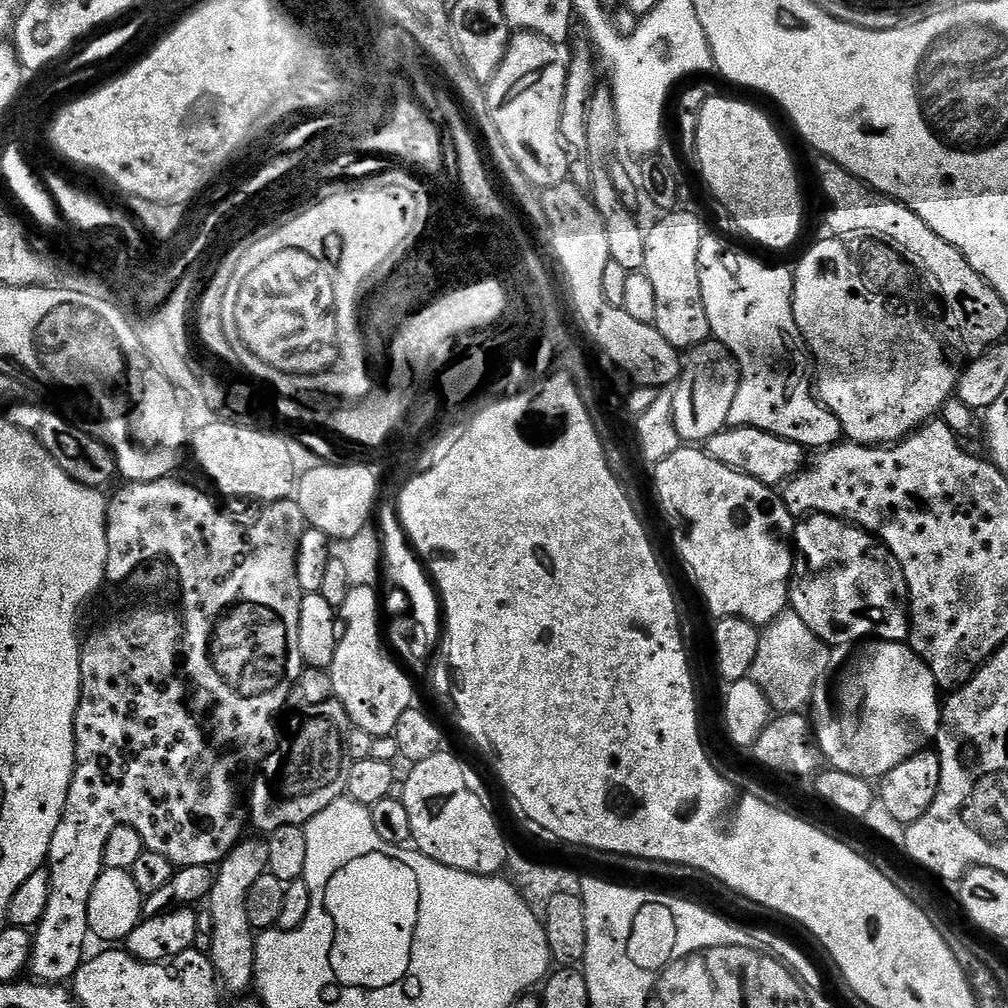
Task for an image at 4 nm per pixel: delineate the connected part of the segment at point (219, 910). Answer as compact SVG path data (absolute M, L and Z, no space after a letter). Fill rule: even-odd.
M241 839L236 847L228 851L214 872L212 889L206 901L206 911L214 922L214 936L210 959L212 968L218 977L218 983L225 993L233 992L233 997L245 995L247 988L254 984L256 970L256 938L257 933L250 926L250 918L246 918L246 894L250 894L250 886L265 876L268 870L268 845L263 839Z

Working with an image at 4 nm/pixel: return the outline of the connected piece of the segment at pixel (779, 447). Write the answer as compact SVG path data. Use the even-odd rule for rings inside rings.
M729 426L723 432L711 436L706 442L706 451L710 458L714 458L714 462L722 462L722 466L730 466L730 470L745 472L750 478L769 486L783 485L806 464L803 444L795 444L780 436L772 436L769 432L743 426Z

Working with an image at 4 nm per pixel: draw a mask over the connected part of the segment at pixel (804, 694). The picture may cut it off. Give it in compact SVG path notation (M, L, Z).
M786 610L774 622L763 625L750 679L766 694L773 713L803 713L812 703L817 684L821 683L820 675L828 668L828 652L829 645L819 640L796 612Z

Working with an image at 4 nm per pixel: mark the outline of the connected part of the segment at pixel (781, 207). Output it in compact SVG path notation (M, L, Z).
M712 96L708 101L704 100L700 105L700 111L696 118L696 150L694 159L700 163L700 172L704 175L704 180L708 183L708 188L714 195L720 199L720 204L726 211L732 215L732 220L753 240L756 244L761 244L764 248L773 248L774 251L780 252L783 248L788 248L800 236L800 227L804 224L804 208L800 205L800 192L802 186L795 181L793 177L793 167L791 166L791 154L789 145L785 137L776 133L776 128L755 108L752 104L747 104L744 100L727 100L724 96Z

